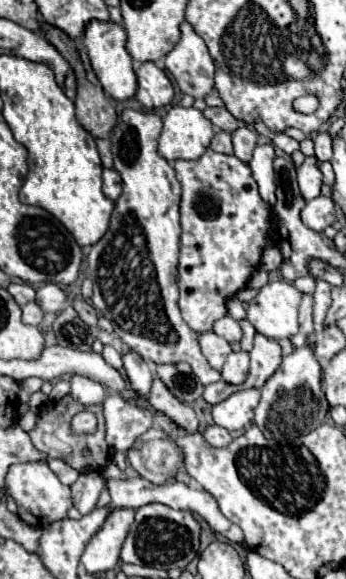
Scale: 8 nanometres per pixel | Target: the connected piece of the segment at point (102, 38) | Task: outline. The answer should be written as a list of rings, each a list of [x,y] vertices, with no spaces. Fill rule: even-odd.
[[[91,21],[85,27],[85,35],[83,35],[83,43],[87,47],[87,55],[91,59],[91,67],[99,79],[99,83],[103,85],[105,93],[109,93],[109,97],[113,97],[115,101],[127,101],[133,99],[137,93],[137,75],[133,71],[133,59],[125,49],[125,29],[113,21],[101,23],[101,21]]]

